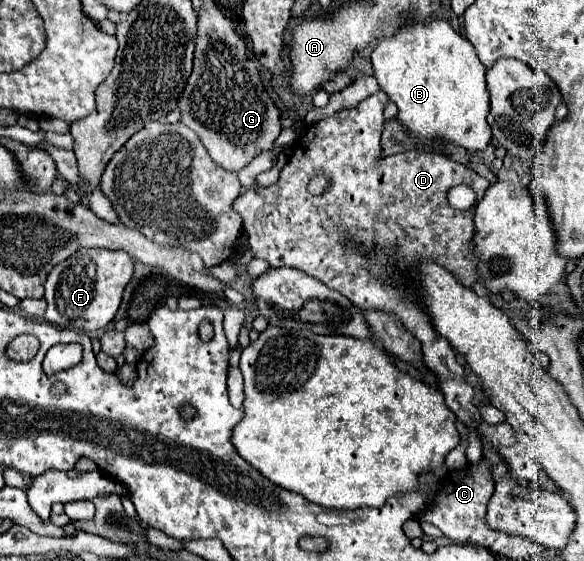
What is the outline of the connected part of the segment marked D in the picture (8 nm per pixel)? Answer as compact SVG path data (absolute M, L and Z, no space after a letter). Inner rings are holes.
M376 92L358 106L310 126L294 142L278 182L268 188L252 186L244 190L234 202L234 210L244 218L244 232L256 258L266 260L272 268L288 266L306 272L344 294L362 310L372 308L394 314L422 342L426 366L434 374L440 374L440 390L446 406L462 424L476 428L480 412L472 404L474 390L464 382L464 366L458 364L452 346L446 338L438 336L424 312L420 284L410 282L418 282L418 272L412 268L422 260L430 260L454 274L460 284L472 288L476 282L476 258L470 240L476 206L460 212L448 206L446 196L452 186L466 184L476 192L476 200L480 200L490 184L472 168L456 164L442 154L408 150L380 158L386 102L384 94ZM318 174L324 174L332 182L330 190L320 198L312 196L306 188ZM346 238L352 238L356 248L344 242ZM368 250L386 254L388 268L396 268L390 280L380 280L368 272L364 258Z

